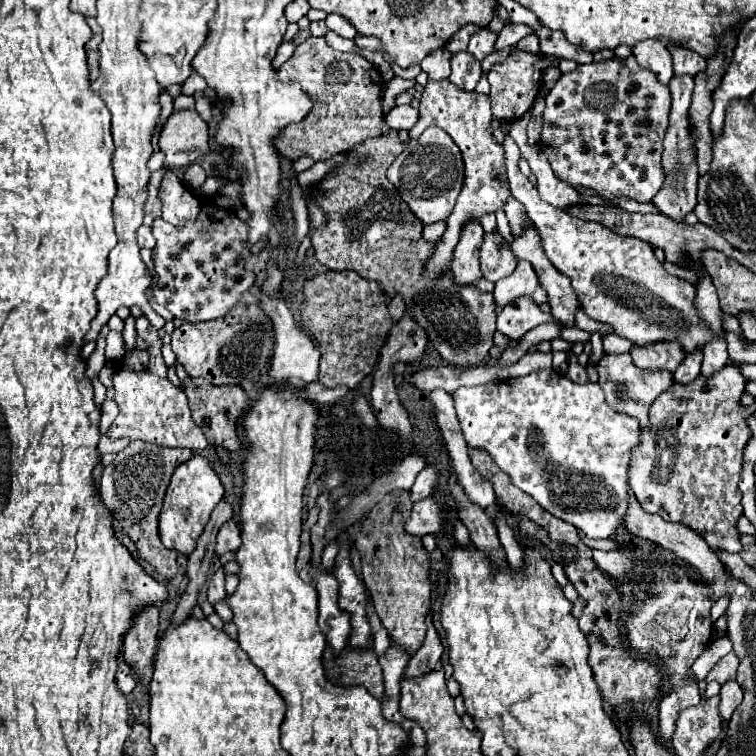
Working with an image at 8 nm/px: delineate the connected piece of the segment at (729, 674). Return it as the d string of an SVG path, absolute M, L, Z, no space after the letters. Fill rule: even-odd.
M734 652L726 654L726 656L714 666L714 670L708 674L706 682L716 680L718 684L726 684L728 680L734 680L734 678L736 678L736 668L738 668L738 664L740 664L740 660L738 660L738 656L736 656Z

